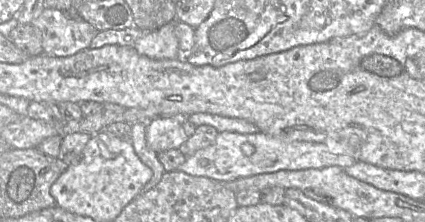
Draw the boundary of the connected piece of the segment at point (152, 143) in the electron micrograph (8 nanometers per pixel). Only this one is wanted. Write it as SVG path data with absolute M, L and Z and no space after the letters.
M157 117L146 123L147 144L156 153L180 149L187 138L179 117Z

